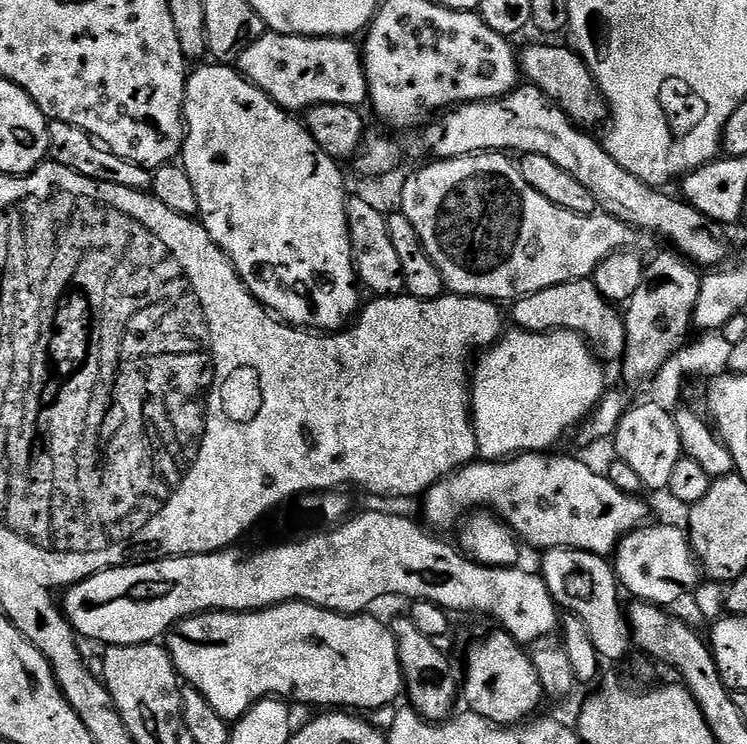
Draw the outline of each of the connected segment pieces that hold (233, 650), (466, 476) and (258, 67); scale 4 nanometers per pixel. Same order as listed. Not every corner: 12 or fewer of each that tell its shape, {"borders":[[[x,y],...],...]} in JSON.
{"borders":[[[303,602],[199,612],[166,647],[223,720],[268,697],[395,705],[387,623]],[[572,456],[456,469],[424,493],[452,528],[484,507],[527,547],[605,558],[644,498]],[[265,31],[238,71],[285,112],[360,106],[357,41]]]}

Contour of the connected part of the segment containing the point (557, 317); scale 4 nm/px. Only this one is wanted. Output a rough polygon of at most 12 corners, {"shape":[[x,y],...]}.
{"shape":[[591,279],[515,301],[517,329],[578,332],[601,361],[624,355],[624,317]]}

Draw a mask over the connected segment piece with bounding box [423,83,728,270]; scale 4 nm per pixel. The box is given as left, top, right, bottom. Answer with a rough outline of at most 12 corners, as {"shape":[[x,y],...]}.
{"shape":[[530,83],[457,104],[423,132],[436,160],[542,154],[603,215],[697,269],[727,261],[721,225],[634,178]]}

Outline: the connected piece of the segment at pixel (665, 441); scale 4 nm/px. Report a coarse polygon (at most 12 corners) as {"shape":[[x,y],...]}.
{"shape":[[629,407],[615,459],[663,493],[682,449],[675,415]]}

